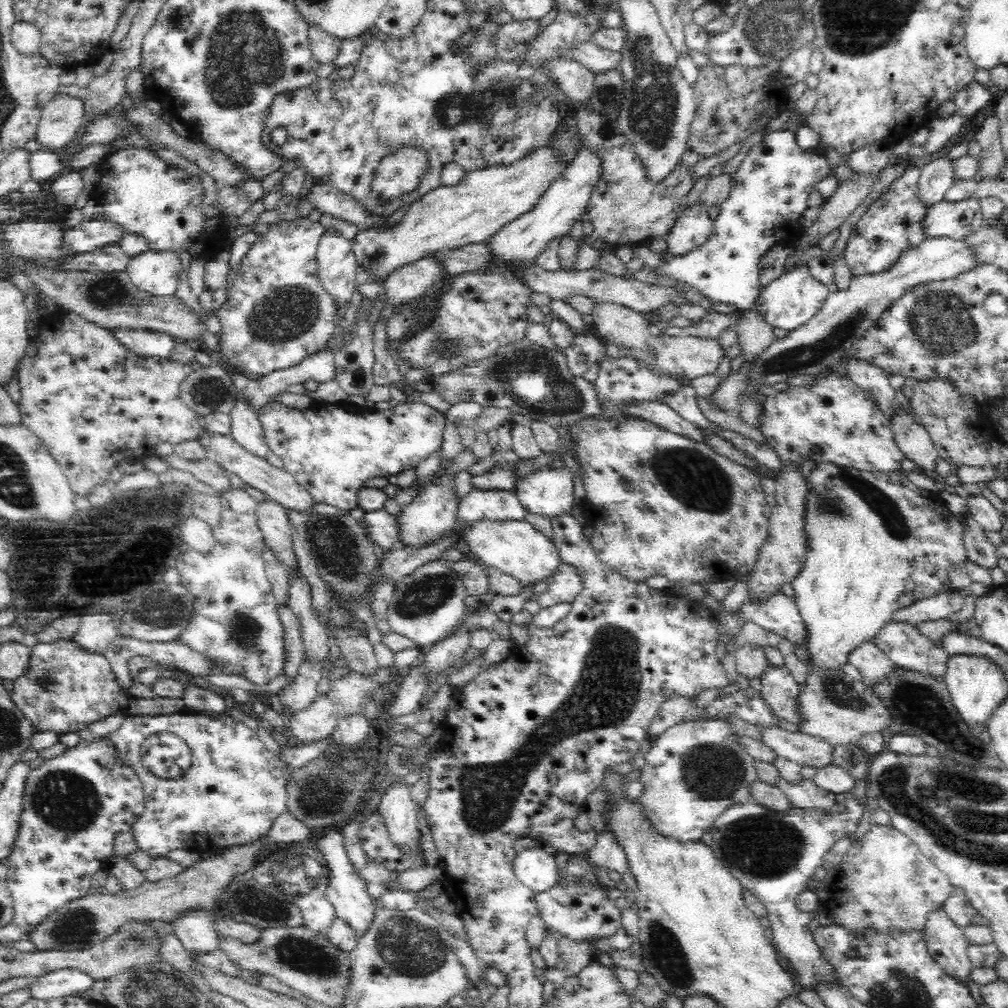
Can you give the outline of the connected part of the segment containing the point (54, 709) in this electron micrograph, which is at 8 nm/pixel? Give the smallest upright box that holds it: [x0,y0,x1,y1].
[11,639,130,735]

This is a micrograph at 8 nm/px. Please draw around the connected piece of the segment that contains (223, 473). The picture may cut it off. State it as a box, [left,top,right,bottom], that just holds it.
[162,453,232,494]

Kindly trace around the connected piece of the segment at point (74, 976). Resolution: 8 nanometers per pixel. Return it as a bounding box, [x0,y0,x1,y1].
[30,968,96,999]

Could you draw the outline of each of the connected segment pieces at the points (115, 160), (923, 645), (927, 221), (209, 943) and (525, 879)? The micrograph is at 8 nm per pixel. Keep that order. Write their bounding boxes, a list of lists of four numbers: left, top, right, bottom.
[[91,147,226,258],[875,621,950,681],[920,200,982,241],[173,911,219,959],[512,846,556,893]]

